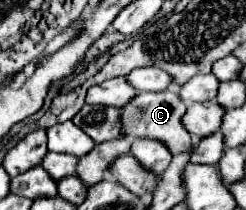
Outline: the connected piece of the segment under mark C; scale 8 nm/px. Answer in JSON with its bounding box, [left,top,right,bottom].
[122,91,192,155]

